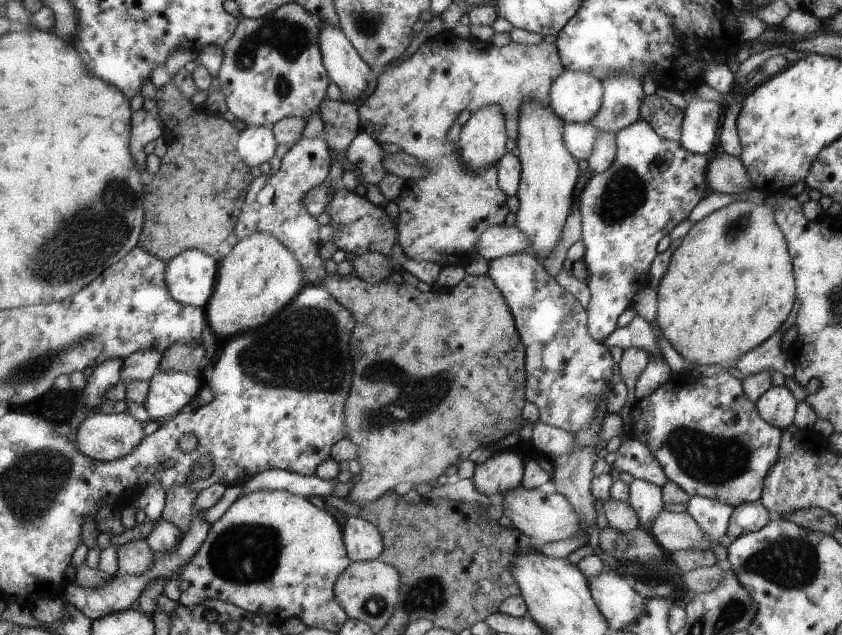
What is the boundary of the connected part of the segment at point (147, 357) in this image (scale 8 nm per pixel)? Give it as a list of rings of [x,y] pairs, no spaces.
[[[143,348],[125,359],[122,380],[151,381],[160,371],[160,365],[165,354],[155,348]]]

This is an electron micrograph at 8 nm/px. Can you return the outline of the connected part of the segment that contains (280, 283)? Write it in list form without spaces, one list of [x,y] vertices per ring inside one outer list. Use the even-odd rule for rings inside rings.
[[[253,232],[241,238],[229,251],[220,256],[218,280],[213,297],[205,307],[211,337],[217,344],[221,338],[261,328],[269,324],[302,292],[305,270],[299,258],[279,238],[267,232]]]

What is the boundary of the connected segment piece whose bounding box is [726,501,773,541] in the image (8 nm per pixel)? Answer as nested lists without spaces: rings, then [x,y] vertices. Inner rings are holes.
[[[759,501],[739,504],[730,516],[726,535],[733,541],[739,536],[760,530],[772,517]]]

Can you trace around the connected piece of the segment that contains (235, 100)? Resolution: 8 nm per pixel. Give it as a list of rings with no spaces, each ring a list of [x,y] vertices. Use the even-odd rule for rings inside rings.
[[[296,1],[285,4],[263,18],[243,17],[239,20],[235,35],[231,36],[231,40],[222,47],[224,59],[217,76],[227,108],[239,122],[271,128],[283,118],[296,117],[309,120],[313,112],[319,111],[319,106],[326,98],[330,78],[327,76],[326,68],[323,68],[317,36],[319,36],[317,19]]]

